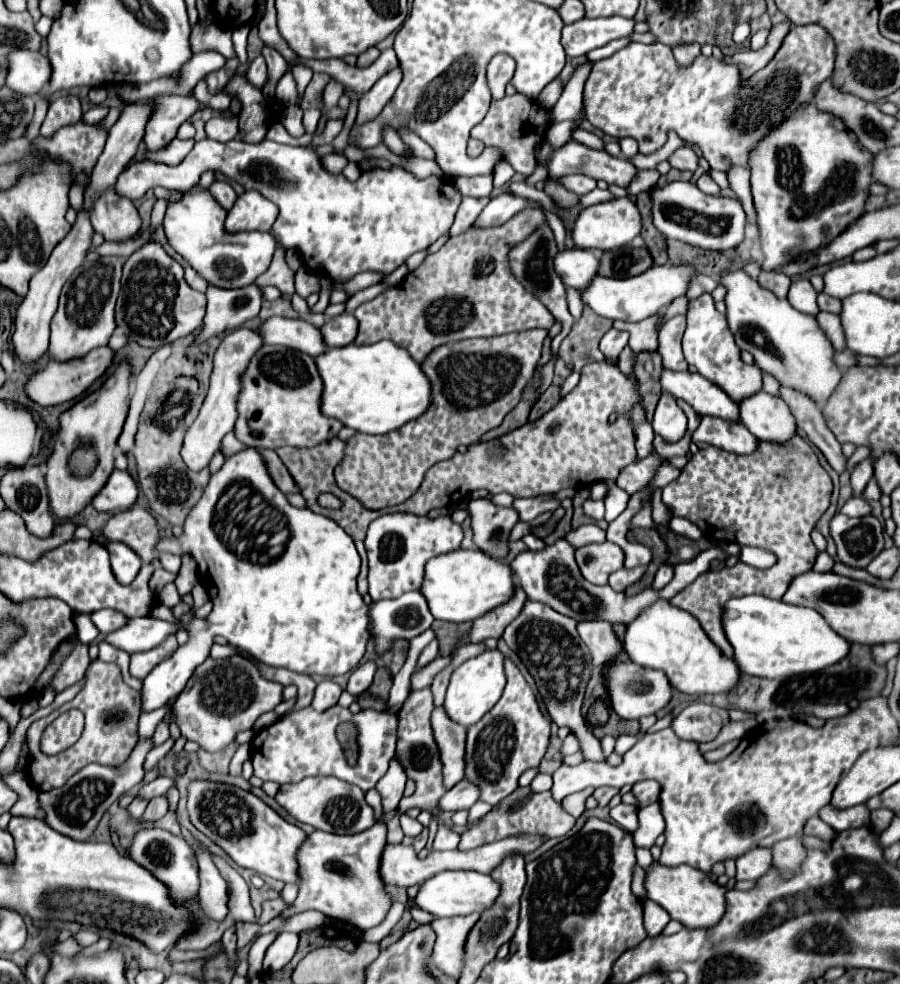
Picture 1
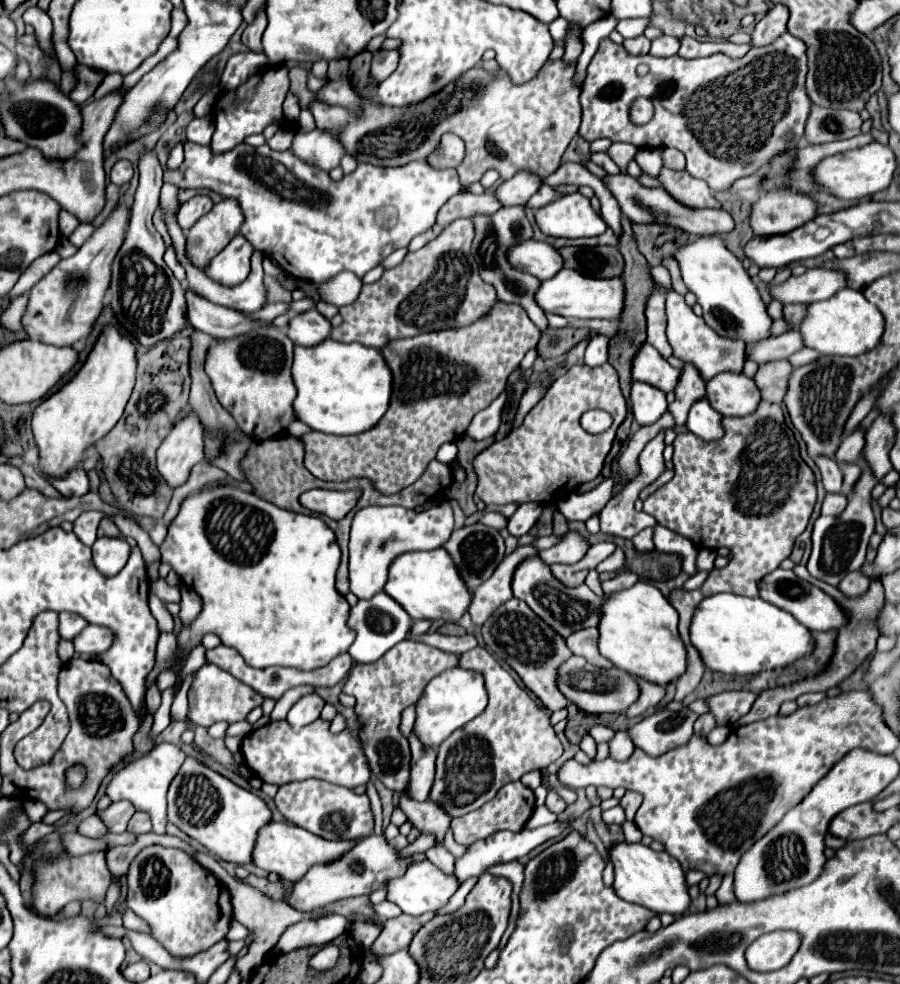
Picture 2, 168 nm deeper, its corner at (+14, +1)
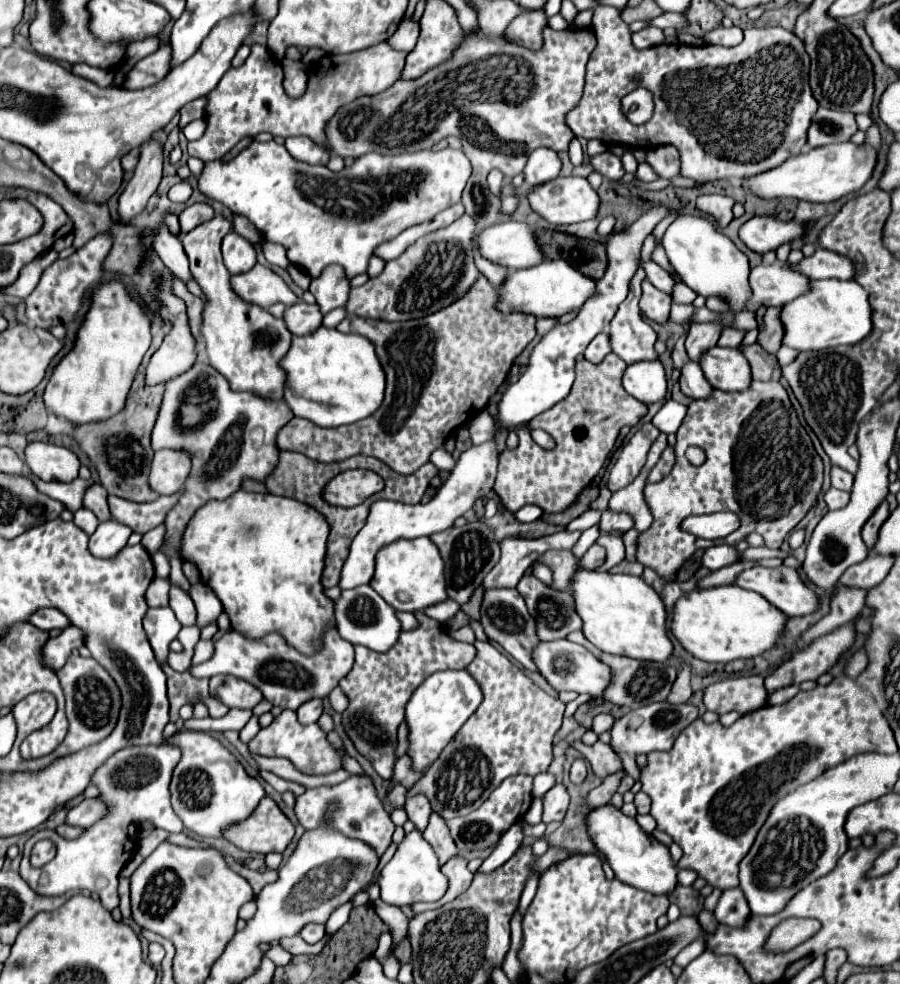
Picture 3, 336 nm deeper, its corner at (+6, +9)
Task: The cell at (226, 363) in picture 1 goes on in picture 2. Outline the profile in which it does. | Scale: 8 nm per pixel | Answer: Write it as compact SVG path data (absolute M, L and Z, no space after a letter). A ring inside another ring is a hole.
M190 412L164 438L156 452L156 466L170 488L182 486L194 464L204 460L202 424L198 414Z

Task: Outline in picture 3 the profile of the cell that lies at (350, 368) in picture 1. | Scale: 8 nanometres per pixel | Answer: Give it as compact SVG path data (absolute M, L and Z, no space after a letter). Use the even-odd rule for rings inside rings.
M320 326L316 332L308 336L294 336L292 348L288 350L286 358L280 364L286 370L288 382L284 388L284 400L292 408L294 416L306 418L322 428L334 428L344 424L354 424L358 420L364 420L366 416L372 416L372 412L382 406L384 390L386 390L386 374L384 368L376 356L374 344L356 332L342 334L334 328Z

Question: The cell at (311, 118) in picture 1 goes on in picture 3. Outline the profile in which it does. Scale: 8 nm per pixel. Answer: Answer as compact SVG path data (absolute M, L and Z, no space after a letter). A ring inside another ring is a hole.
M288 58L282 60L284 66L284 88L290 98L298 98L306 92L308 88L308 74L306 74L306 64L304 62L292 62Z

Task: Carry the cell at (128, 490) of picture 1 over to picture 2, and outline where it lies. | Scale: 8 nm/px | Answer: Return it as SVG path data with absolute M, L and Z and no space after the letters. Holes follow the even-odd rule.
M76 468L76 470L70 470L66 476L62 478L52 478L52 476L46 476L46 480L64 496L64 498L70 498L70 496L84 496L90 488L88 488L88 476L82 468Z

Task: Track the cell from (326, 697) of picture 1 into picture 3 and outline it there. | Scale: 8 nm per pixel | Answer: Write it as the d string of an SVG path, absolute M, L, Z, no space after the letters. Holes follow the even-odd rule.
M308 700L296 712L298 712L300 724L312 724L312 722L318 722L318 718L324 712L324 706L322 706L322 700Z

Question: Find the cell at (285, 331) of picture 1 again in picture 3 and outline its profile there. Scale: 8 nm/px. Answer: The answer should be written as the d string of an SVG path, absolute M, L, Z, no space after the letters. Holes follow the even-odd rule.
M162 224L156 228L156 252L162 258L162 262L172 270L174 276L178 276L178 280L182 280L184 284L194 282L194 276L190 276L190 268L188 268L188 256L182 248L182 242L178 236L172 236L168 232L168 226Z

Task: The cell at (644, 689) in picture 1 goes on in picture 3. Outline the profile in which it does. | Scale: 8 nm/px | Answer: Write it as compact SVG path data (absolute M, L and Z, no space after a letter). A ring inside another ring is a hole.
M554 640L554 642L540 642L534 650L534 662L538 664L538 670L542 676L546 676L548 684L562 692L562 690L572 690L578 694L590 694L592 698L602 698L602 692L608 688L612 680L610 668L596 660L592 652L588 652L584 646L574 644L570 640Z

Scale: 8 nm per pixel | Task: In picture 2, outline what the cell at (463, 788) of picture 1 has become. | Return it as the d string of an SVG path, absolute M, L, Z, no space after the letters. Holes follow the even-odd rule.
M400 794L400 808L414 824L414 828L418 828L422 834L432 834L436 838L436 844L442 844L450 826L450 816L446 816L446 812L438 808L438 804L430 804L430 800L406 800L406 796Z

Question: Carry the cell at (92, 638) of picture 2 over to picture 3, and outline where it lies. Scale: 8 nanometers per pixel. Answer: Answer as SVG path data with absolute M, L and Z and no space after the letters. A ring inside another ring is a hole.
M66 628L62 630L62 634L58 638L50 638L44 646L44 660L50 668L54 670L60 670L66 662L66 658L70 656L70 652L74 648L82 648L84 646L84 640L82 640L82 628Z

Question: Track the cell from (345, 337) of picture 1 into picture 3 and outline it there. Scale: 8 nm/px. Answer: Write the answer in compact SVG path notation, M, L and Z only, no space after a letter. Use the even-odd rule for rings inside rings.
M298 302L298 304L286 308L284 322L292 334L306 336L306 334L316 332L316 328L322 326L322 312L320 312L318 304Z

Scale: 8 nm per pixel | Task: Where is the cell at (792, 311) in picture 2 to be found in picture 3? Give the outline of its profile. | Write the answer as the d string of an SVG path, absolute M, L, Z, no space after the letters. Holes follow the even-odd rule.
M774 306L768 308L764 316L764 330L758 336L758 344L762 344L762 348L766 348L768 352L778 352L778 348L782 346L784 328L780 314L782 314L782 306Z

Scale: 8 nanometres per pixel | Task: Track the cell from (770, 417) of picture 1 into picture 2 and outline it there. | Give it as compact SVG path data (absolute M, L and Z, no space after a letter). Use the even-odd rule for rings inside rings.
M720 372L706 382L706 396L722 416L746 416L760 402L760 392L752 378L742 372Z

